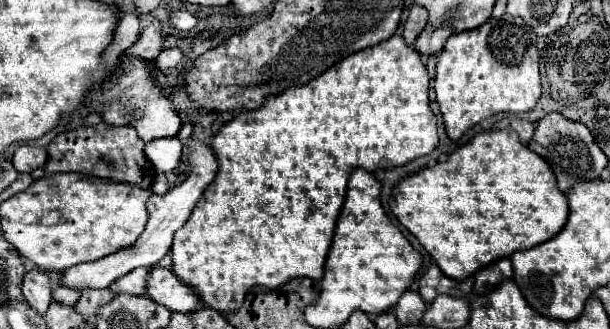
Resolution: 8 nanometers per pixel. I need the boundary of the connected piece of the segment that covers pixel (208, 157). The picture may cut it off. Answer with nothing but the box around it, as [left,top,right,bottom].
[60,140,218,290]

